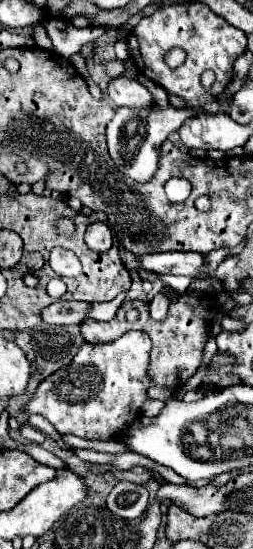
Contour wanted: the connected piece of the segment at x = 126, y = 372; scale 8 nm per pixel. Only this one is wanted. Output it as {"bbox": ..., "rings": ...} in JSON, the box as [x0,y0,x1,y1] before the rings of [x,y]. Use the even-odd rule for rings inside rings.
{"bbox":[25,330,151,440],"rings":[[[131,330],[109,344],[83,344],[67,368],[45,378],[37,394],[25,406],[25,414],[43,414],[59,434],[73,434],[89,440],[117,438],[137,416],[149,390],[151,338]]]}

